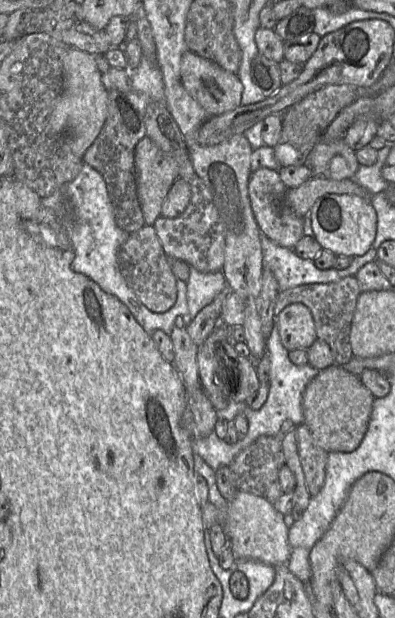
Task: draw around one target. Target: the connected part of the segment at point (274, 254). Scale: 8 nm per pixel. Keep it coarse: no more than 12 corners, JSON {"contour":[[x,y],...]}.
{"contour":[[261,234],[263,269],[279,292],[303,284],[355,276],[377,260],[377,249],[354,257],[342,270],[320,270]]}

